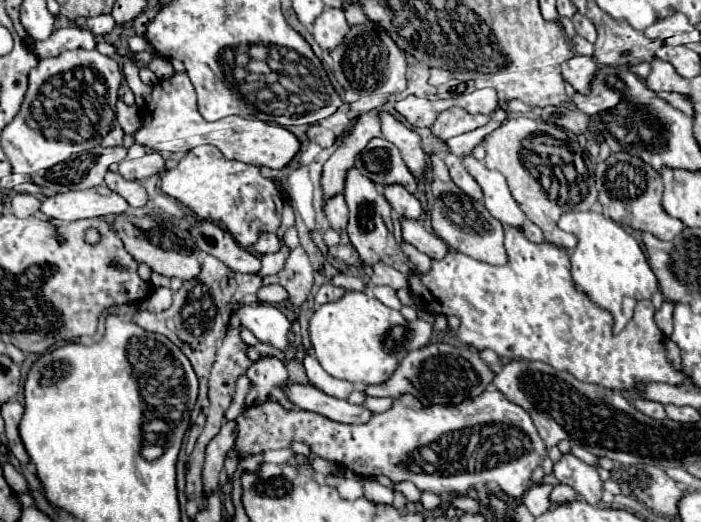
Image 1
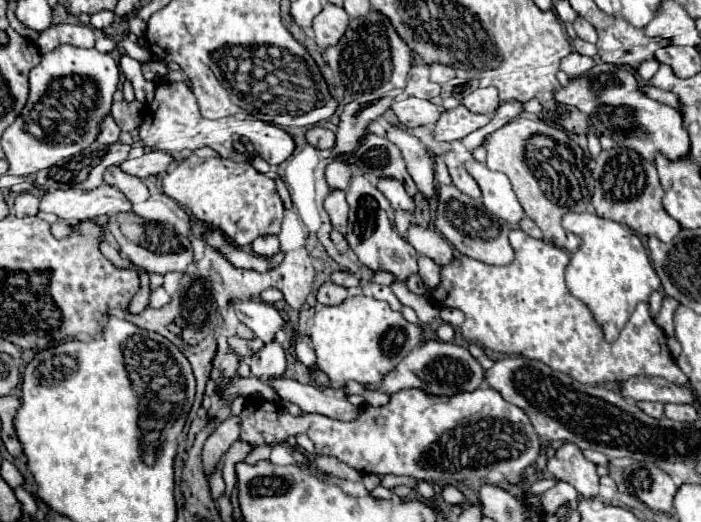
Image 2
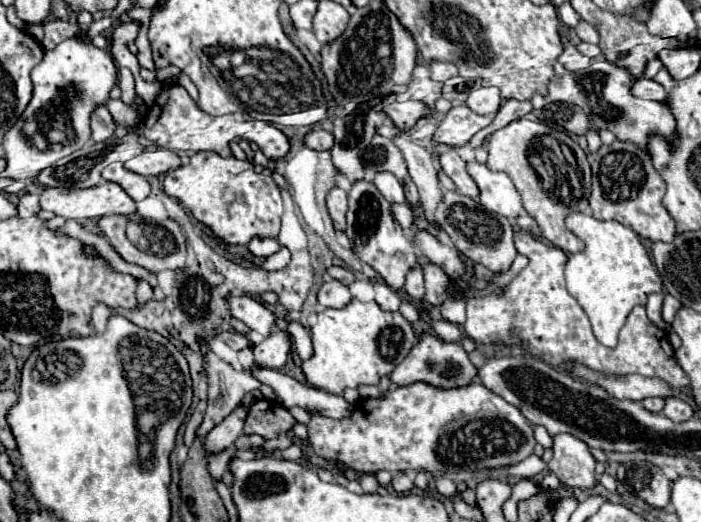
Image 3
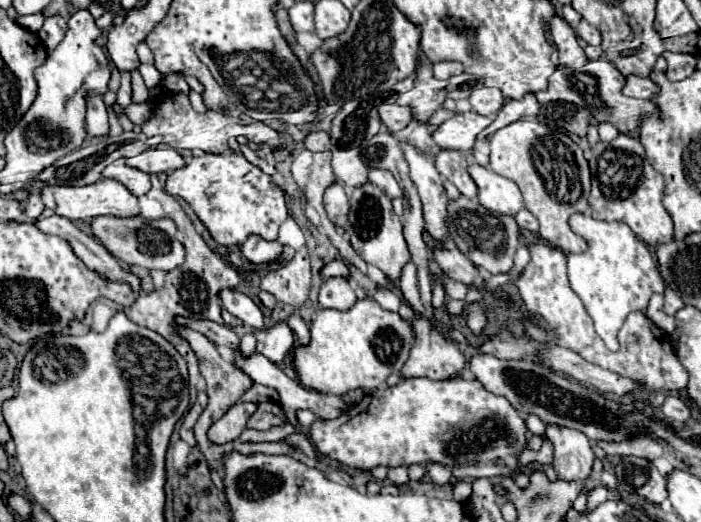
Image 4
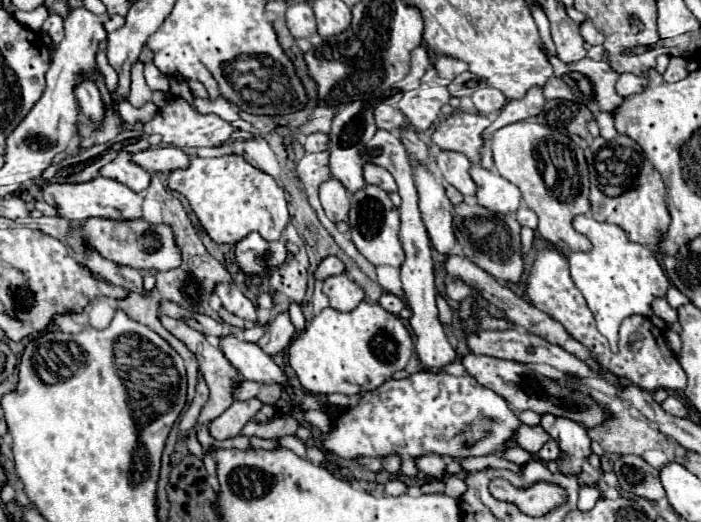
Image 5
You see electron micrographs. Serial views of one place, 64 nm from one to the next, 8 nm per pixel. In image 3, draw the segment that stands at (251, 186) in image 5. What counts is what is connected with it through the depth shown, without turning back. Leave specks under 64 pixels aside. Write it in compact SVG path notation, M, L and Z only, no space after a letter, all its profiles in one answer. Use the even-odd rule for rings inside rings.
M196 152L186 166L166 174L164 192L180 200L196 220L206 224L226 244L248 244L256 236L276 238L284 212L282 196L270 176L254 170L250 162L234 156L222 158L216 152Z

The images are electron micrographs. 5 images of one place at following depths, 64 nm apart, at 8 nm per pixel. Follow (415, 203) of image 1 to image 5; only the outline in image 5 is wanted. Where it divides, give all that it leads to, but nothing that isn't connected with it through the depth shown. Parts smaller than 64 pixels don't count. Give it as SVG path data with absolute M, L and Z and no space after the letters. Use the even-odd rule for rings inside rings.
M366 164L364 166L364 178L366 178L366 184L376 184L382 190L386 190L388 194L392 194L392 192L398 190L392 174L386 168L380 168L376 164Z

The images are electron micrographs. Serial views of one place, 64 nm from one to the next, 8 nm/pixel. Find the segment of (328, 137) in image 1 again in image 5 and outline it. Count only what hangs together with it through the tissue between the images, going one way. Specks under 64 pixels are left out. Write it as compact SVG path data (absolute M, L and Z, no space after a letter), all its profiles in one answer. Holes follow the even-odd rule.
M314 132L306 138L304 148L306 148L306 152L324 152L324 150L330 148L330 138L328 138L328 134Z

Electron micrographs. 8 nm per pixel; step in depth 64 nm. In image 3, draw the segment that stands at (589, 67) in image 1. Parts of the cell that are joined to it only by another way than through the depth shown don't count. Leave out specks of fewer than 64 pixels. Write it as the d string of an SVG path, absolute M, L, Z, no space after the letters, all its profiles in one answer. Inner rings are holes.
M562 38L564 40L564 54L560 56L560 64L568 70L568 72L578 72L578 70L584 70L584 68L588 68L590 66L590 62L592 62L592 58L588 58L588 56L584 56L584 54L580 54L580 52L576 52L576 46L574 44L570 44L568 42L568 38Z

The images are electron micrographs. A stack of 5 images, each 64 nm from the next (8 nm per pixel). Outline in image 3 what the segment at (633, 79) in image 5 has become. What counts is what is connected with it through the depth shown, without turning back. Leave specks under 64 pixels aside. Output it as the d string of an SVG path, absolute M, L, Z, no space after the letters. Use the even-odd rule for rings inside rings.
M638 78L638 80L634 80L632 94L634 94L634 96L640 96L640 98L648 98L648 100L668 102L668 96L666 96L664 88L662 88L660 84L656 84L654 80L646 80L646 78Z

